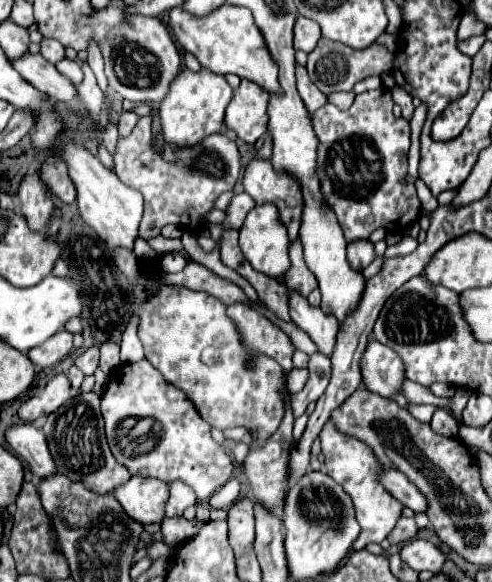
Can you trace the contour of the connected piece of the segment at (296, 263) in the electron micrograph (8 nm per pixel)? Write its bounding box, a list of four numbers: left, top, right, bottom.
[284,238,318,296]

